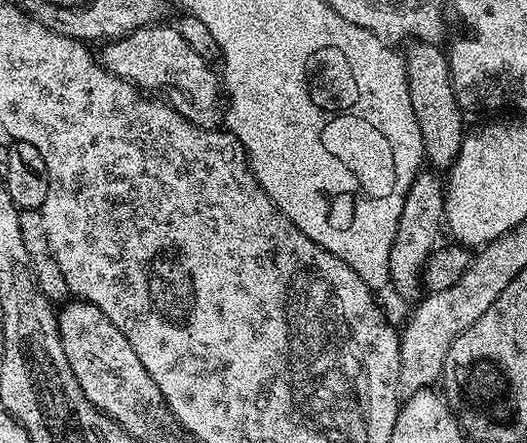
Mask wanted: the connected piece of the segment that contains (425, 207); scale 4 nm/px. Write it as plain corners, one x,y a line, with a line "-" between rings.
421,170
414,182
410,182
410,190
406,190
406,202
402,202
402,218
398,218
394,246
390,246
390,284
404,296
412,296
416,291
421,291
424,264
438,247
436,239
440,236
440,228
442,232
445,187
439,171

